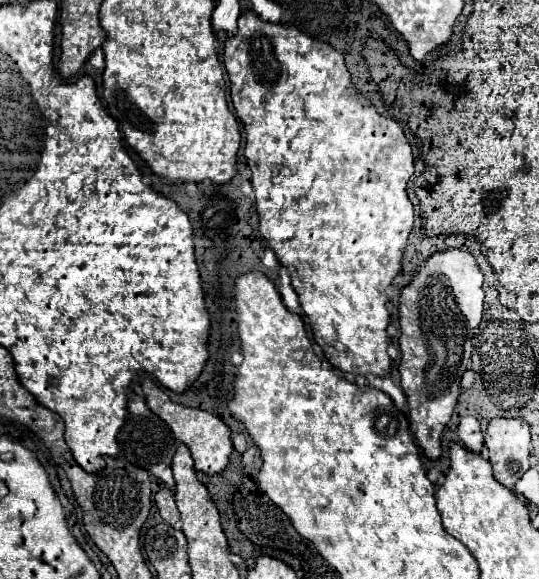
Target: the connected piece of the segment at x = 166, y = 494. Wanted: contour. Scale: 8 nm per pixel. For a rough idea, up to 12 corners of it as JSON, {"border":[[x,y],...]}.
{"border":[[169,488],[155,494],[161,518],[177,524],[179,510]]}

